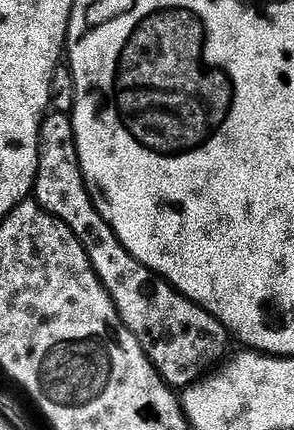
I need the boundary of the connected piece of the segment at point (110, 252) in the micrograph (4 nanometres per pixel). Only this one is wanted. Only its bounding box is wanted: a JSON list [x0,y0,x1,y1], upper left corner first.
[33,113,228,388]

